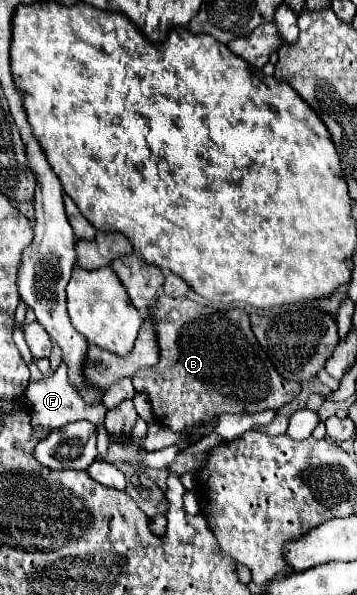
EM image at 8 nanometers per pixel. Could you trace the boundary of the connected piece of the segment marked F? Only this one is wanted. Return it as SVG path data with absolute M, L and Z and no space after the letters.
M64 362L59 365L54 375L46 377L39 381L31 381L28 384L28 389L25 391L25 397L32 403L32 419L34 419L34 427L38 431L50 431L56 429L56 427L64 427L66 423L72 423L72 421L78 421L78 419L88 419L92 421L94 425L102 425L104 417L106 417L106 407L104 405L88 405L84 401L80 401L82 397L78 393L74 393L76 389L72 389L68 381L67 367Z

